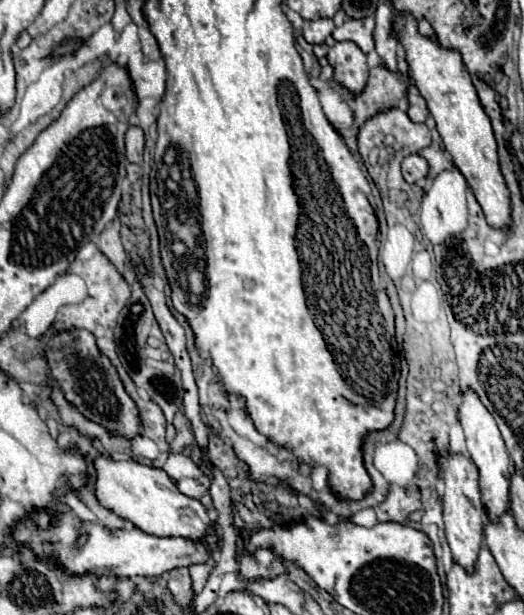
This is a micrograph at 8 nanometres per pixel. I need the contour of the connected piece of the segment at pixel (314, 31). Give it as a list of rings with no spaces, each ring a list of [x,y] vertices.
[[[317,19],[317,21],[305,21],[303,23],[303,37],[307,43],[323,43],[325,37],[331,35],[333,31],[333,21],[331,19]]]

